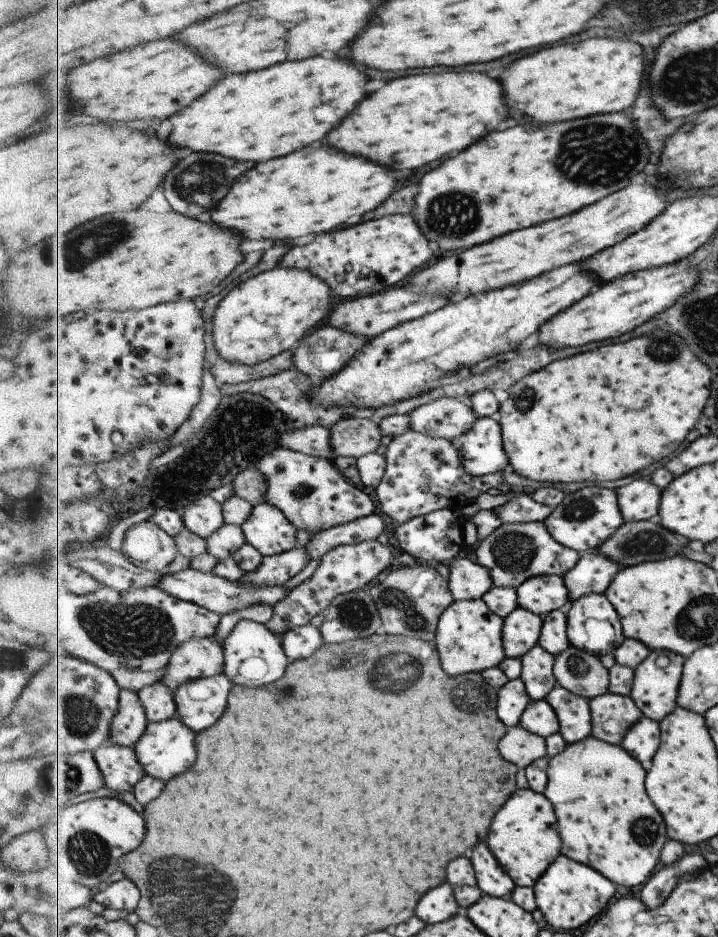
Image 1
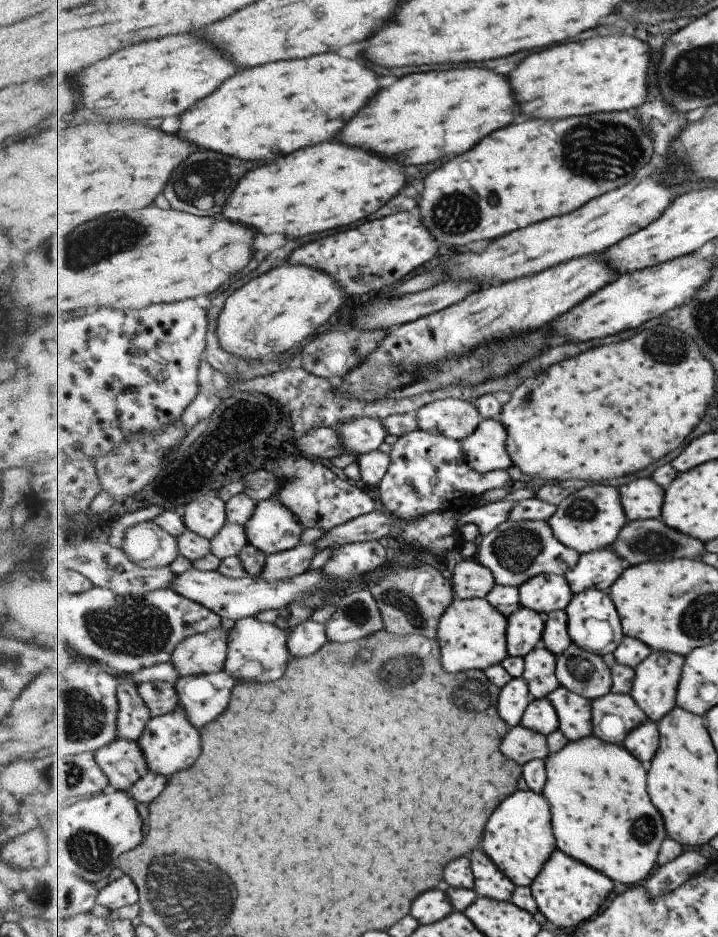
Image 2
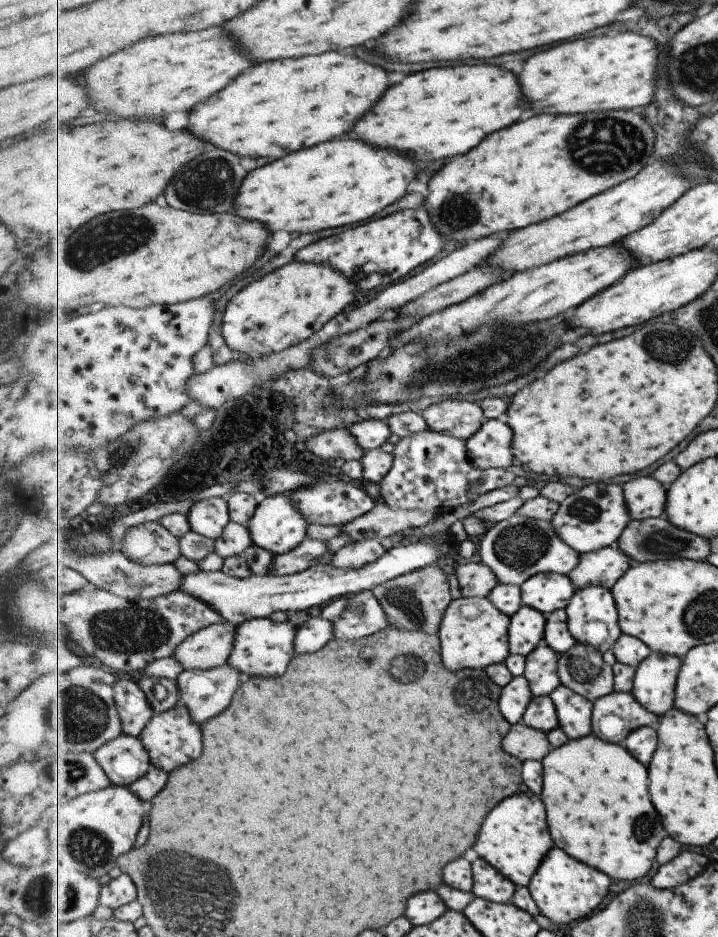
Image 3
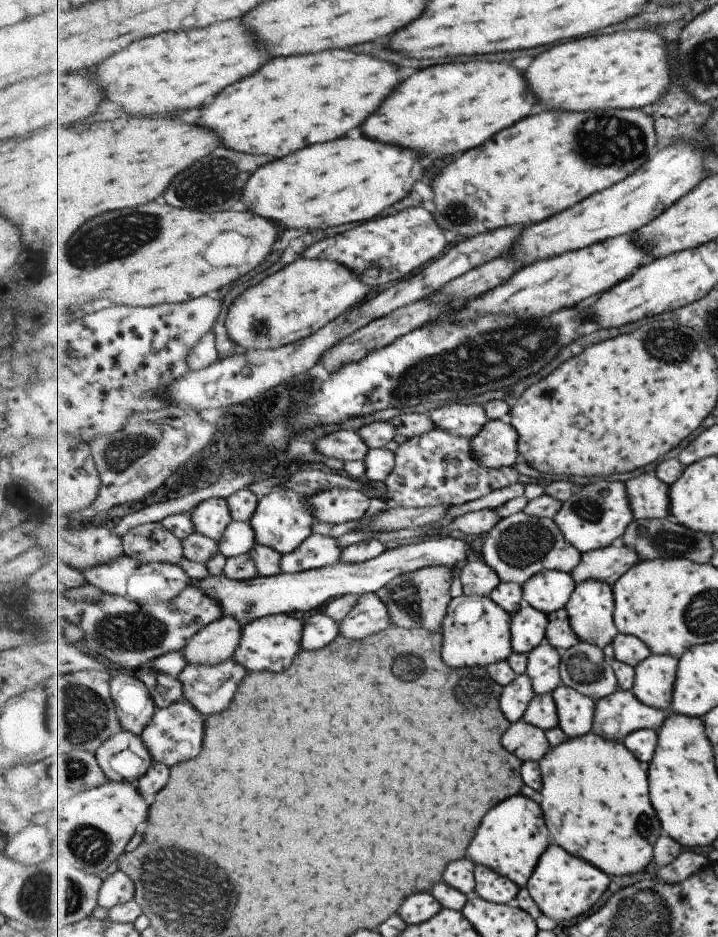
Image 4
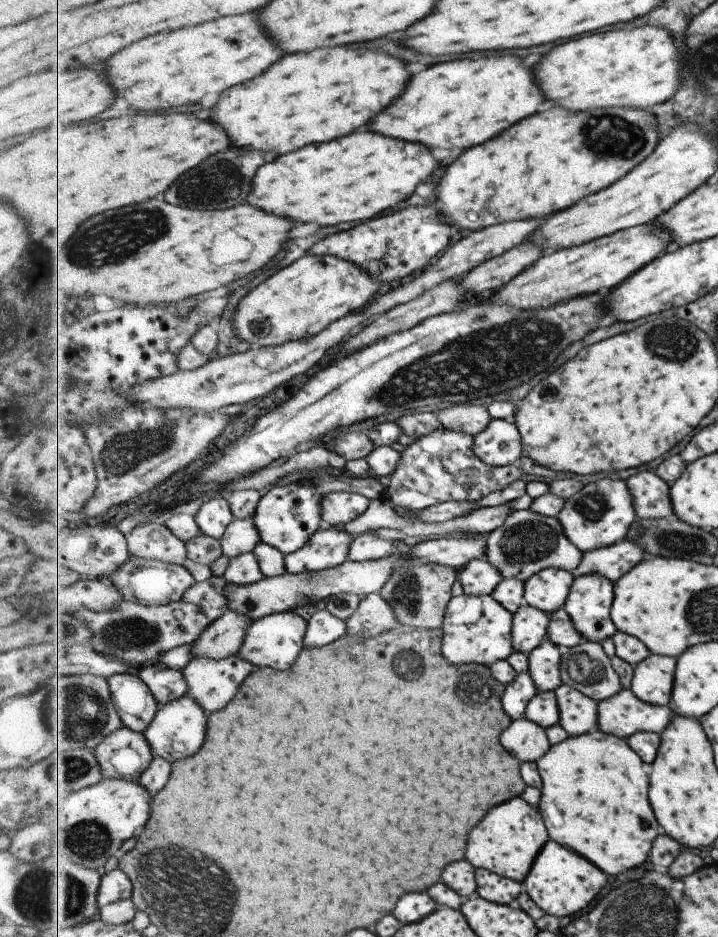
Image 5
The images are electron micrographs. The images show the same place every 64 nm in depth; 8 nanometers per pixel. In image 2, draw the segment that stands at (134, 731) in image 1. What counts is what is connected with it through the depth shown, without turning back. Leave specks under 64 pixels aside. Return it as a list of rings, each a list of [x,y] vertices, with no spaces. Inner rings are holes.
[[[123,681],[118,686],[118,738],[138,741],[152,719],[150,708],[145,704],[138,686]]]

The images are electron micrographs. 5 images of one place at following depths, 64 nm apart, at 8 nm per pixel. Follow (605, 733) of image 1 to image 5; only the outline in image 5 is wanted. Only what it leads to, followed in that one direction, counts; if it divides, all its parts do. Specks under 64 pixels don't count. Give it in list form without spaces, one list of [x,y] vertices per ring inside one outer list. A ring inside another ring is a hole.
[[[625,688],[598,705],[598,730],[624,739],[638,732],[662,735],[676,715],[669,705],[643,702],[631,689]]]

